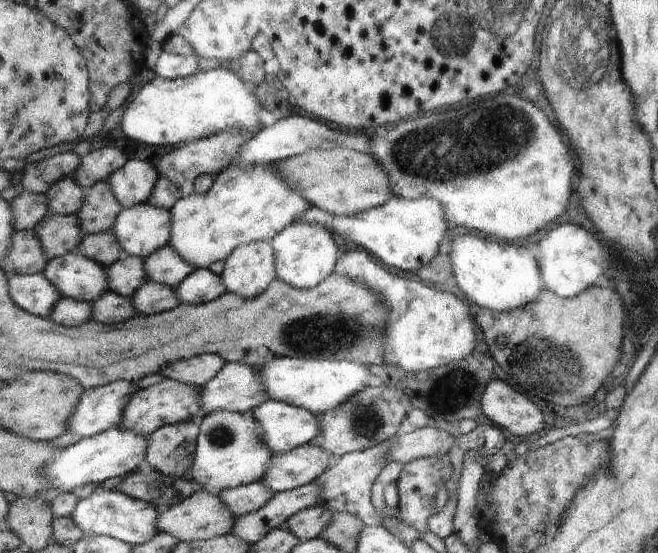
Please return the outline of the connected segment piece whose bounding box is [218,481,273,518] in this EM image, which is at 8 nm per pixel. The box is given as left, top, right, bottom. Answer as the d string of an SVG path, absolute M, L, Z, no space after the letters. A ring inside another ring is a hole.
M263 481L235 486L218 493L219 498L222 498L227 503L236 518L256 512L272 498L272 495L272 490L266 488Z

